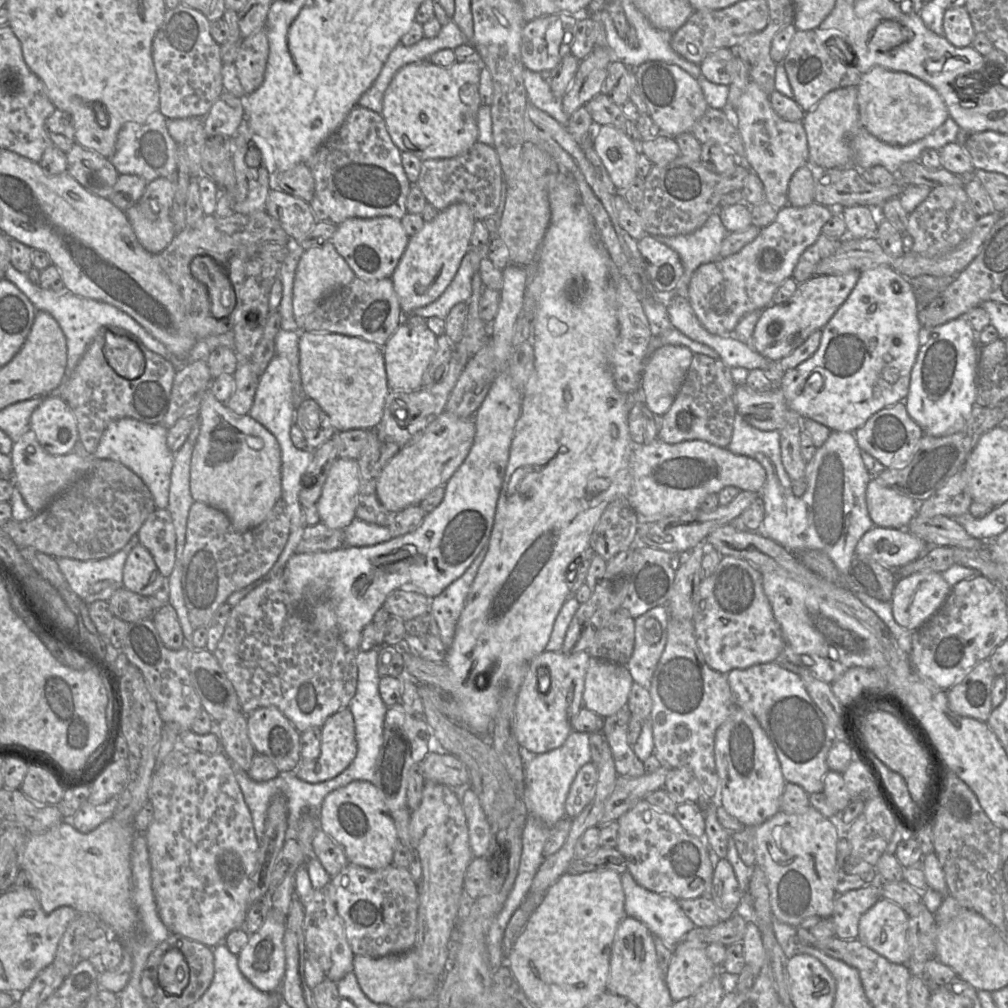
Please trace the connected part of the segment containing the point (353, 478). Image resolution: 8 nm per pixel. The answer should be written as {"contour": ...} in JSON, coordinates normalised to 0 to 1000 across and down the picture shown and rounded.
{"contour":[[[334,454],[314,498],[317,517],[327,525],[340,526],[352,515],[356,487],[353,456]]]}

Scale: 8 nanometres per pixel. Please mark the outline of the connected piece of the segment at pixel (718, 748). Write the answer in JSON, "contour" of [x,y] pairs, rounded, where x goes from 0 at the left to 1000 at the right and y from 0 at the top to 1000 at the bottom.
{"contour":[[[730,702],[710,725],[708,750],[715,780],[714,794],[723,809],[747,822],[774,805],[780,775],[769,743],[748,710]]]}

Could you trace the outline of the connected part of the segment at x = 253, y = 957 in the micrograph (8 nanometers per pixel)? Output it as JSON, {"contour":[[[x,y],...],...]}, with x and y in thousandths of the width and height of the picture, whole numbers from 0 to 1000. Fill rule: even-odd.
{"contour":[[[269,901],[259,920],[248,927],[246,936],[236,946],[238,964],[251,978],[262,985],[275,984],[282,969],[284,959],[281,936],[284,922],[283,914],[284,909]]]}

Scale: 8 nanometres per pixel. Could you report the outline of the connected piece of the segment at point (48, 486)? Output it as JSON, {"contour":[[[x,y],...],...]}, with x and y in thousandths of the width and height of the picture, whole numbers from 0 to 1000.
{"contour":[[[30,425],[13,438],[9,452],[12,458],[12,478],[35,510],[47,504],[72,478],[89,467],[95,457],[91,451],[79,452],[72,447],[63,451],[51,451],[40,442]]]}

